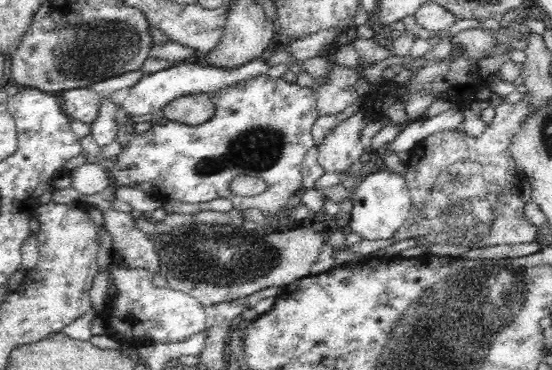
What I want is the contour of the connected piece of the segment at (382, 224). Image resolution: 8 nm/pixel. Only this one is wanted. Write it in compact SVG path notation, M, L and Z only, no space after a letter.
M390 169L365 175L361 185L353 188L351 216L347 227L365 241L387 241L393 239L399 227L410 214L411 200L403 176Z

